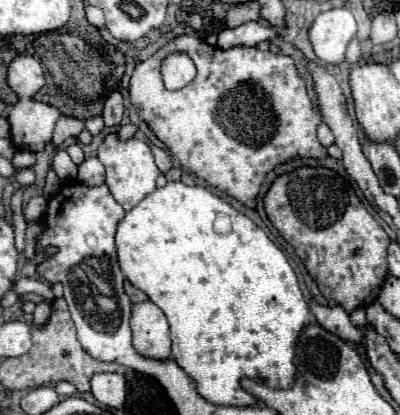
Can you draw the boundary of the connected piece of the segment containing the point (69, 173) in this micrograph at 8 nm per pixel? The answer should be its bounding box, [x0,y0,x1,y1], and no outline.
[53,150,77,182]

